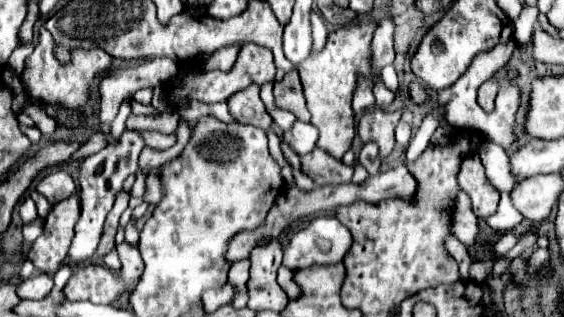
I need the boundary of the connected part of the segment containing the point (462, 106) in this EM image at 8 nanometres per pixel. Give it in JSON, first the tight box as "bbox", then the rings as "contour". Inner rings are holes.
{"bbox":[435,40,520,148],"contour":[[[509,40],[507,44],[501,44],[499,48],[477,56],[475,64],[469,66],[465,76],[461,76],[461,80],[455,86],[437,92],[437,100],[435,100],[435,104],[439,104],[445,110],[445,118],[447,118],[447,122],[453,128],[469,128],[469,130],[481,132],[485,136],[485,140],[495,142],[495,144],[499,144],[503,148],[509,148],[511,142],[513,142],[513,122],[515,122],[515,112],[517,112],[517,104],[520,101],[519,86],[501,83],[500,90],[495,99],[495,108],[492,112],[485,112],[477,104],[475,98],[477,98],[477,88],[481,86],[481,82],[485,82],[485,78],[491,78],[497,70],[501,70],[507,64],[507,60],[509,60],[513,50],[515,50],[515,44],[513,44],[513,40]]]}

